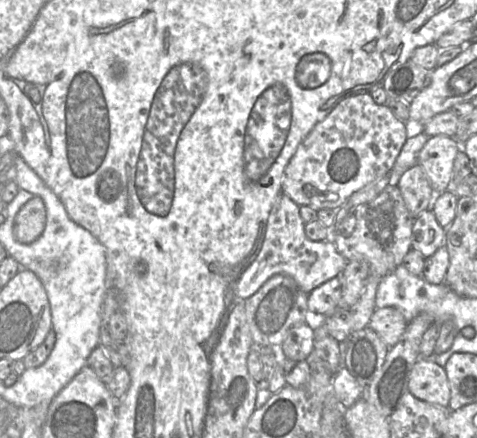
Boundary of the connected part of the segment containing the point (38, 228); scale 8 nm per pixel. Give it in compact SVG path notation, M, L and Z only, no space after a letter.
M33 196L17 212L14 218L13 233L17 241L29 244L42 235L45 224L44 202L39 196Z

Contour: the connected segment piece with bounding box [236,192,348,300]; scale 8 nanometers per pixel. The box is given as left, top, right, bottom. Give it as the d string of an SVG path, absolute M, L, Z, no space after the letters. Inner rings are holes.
M283 192L277 197L269 213L261 247L253 261L239 276L236 296L245 300L255 294L272 276L285 274L292 277L298 286L310 293L313 289L339 276L348 263L337 250L331 239L310 240L300 216L300 206Z

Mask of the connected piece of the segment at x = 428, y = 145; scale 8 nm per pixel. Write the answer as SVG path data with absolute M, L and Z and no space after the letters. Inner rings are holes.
M449 136L429 137L418 154L417 164L423 169L435 194L451 187L451 177L455 158L461 144Z

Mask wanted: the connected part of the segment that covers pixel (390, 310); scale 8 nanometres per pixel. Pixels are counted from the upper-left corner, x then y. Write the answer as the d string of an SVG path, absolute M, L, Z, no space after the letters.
M392 306L377 308L370 319L370 326L390 348L405 332L408 322L402 312Z

